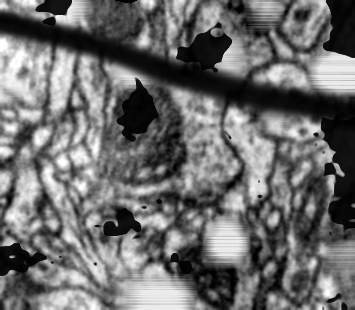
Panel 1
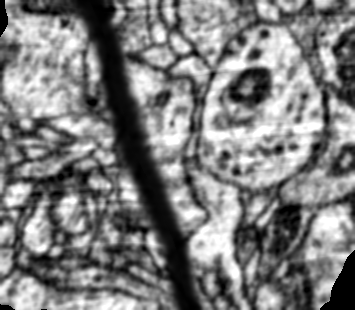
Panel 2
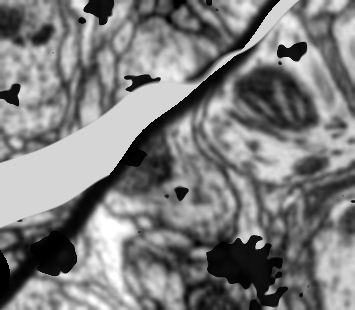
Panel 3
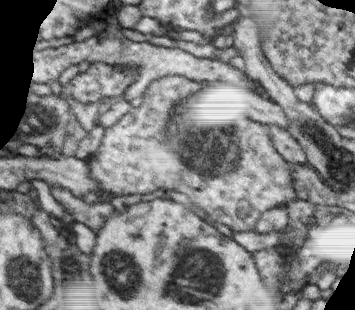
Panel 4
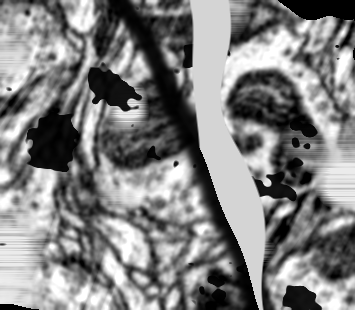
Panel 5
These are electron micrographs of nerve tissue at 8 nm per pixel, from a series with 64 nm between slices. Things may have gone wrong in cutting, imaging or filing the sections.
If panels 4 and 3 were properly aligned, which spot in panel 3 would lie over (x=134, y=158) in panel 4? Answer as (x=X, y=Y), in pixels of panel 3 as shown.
(x=206, y=202)

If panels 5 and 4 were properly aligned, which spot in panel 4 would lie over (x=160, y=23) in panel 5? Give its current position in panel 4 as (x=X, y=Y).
(x=297, y=239)

